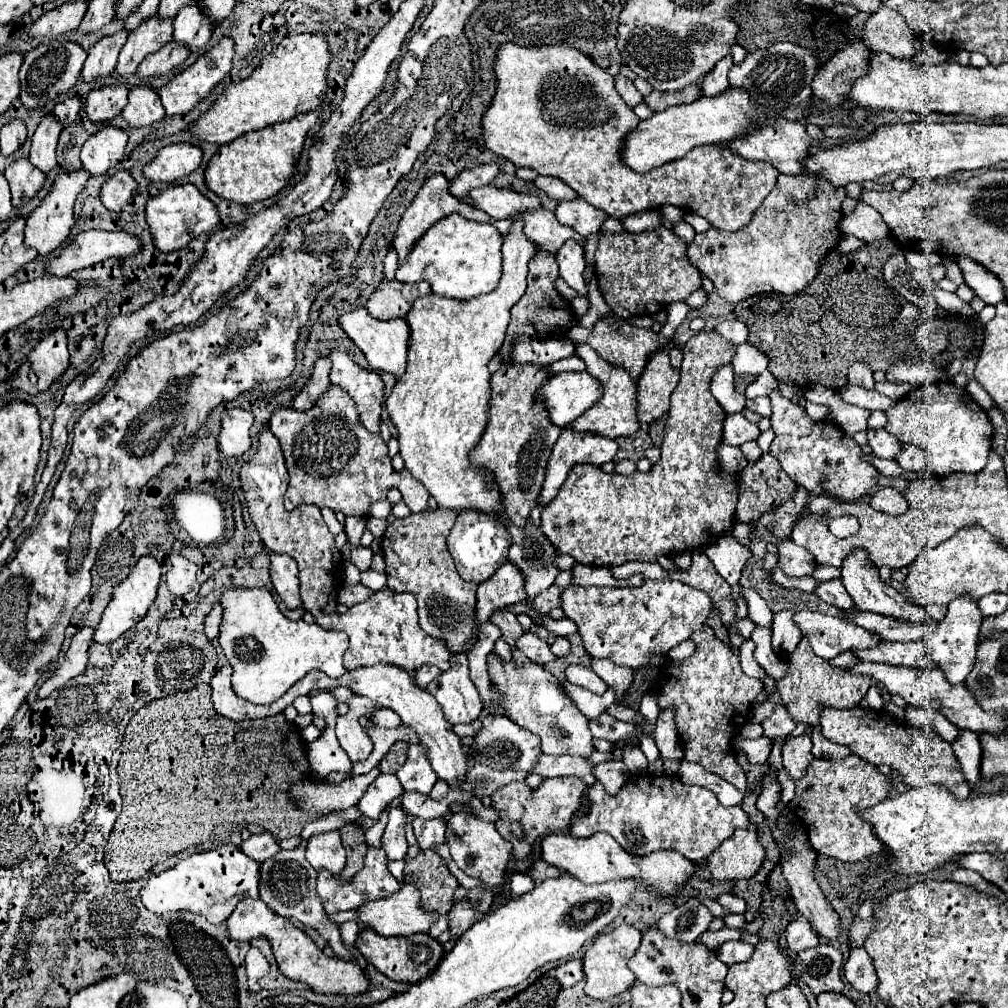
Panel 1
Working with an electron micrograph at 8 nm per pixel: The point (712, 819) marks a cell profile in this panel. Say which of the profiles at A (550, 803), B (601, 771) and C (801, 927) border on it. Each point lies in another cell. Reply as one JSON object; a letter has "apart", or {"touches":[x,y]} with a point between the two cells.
{"A":{"touches":[578,809]},"B":{"touches":[609,792]},"C":"apart"}

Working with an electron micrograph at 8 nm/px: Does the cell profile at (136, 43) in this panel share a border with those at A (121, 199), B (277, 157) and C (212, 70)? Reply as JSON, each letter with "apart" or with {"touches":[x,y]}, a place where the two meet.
{"A":"apart","B":"apart","C":"apart"}

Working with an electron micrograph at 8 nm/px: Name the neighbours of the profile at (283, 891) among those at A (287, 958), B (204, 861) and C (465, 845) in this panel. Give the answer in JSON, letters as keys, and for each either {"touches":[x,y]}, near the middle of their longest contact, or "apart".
{"A":{"touches":[275,912]},"B":{"touches":[259,881]},"C":"apart"}

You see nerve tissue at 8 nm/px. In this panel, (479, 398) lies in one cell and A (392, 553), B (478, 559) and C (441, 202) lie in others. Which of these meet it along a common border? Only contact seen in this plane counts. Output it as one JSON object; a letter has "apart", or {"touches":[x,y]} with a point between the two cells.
{"A":{"touches":[447,509]},"B":{"touches":[499,519]},"C":{"touches":[510,227]}}

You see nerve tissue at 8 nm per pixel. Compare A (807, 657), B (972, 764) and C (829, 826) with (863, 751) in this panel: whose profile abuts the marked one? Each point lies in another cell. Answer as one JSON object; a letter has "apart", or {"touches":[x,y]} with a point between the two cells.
{"A":{"touches":[834,708]},"B":{"touches":[960,766]},"C":{"touches":[864,759]}}

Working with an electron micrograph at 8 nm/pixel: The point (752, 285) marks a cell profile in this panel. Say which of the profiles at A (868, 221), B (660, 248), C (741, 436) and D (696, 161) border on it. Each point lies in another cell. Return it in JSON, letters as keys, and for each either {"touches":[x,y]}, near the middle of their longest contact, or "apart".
{"A":{"touches":[839,225]},"B":{"touches":[690,261]},"C":"apart","D":{"touches":[752,215]}}

